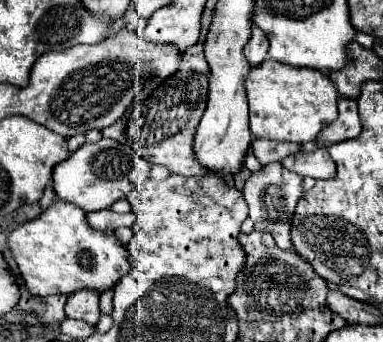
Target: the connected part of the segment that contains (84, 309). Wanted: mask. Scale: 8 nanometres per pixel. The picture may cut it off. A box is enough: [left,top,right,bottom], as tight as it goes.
[65,290,99,324]

